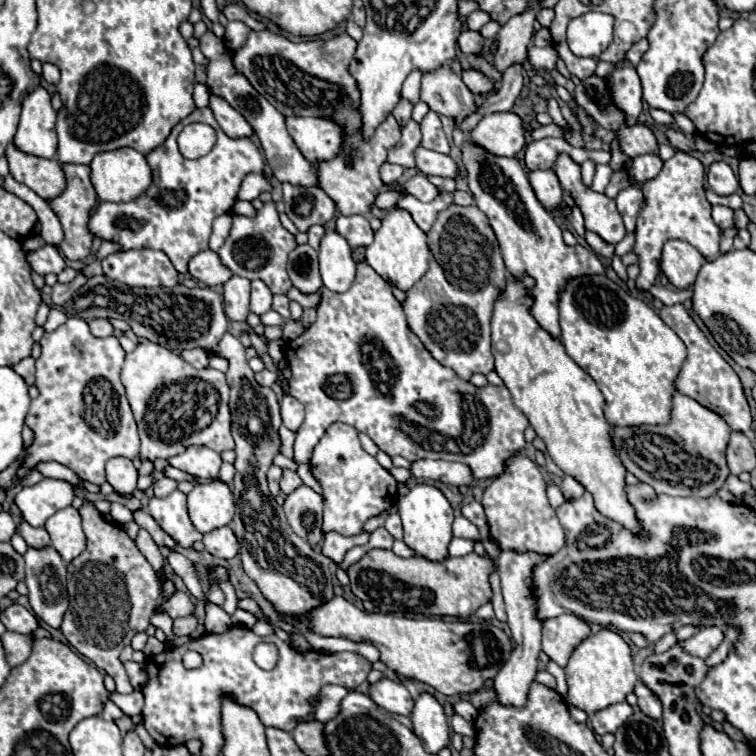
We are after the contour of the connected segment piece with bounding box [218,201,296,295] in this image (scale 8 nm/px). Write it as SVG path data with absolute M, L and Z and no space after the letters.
M270 201L270 203L264 203L264 207L258 209L254 217L244 217L244 215L232 217L230 235L224 241L224 245L220 247L218 255L220 255L222 263L226 267L230 267L236 275L246 277L250 281L262 279L270 287L272 293L286 295L288 289L292 287L292 281L286 273L286 261L288 261L290 251L294 251L294 249L296 249L294 235L282 227L276 205Z

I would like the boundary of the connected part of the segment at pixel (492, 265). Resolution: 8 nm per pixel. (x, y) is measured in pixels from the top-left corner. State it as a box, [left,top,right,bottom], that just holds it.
[402,205,506,381]

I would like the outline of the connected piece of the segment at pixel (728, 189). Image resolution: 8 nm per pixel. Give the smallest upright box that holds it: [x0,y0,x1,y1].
[706,161,740,195]

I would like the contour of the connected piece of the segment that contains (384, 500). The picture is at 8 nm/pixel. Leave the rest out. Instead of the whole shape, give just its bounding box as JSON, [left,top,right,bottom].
[310,423,396,535]

